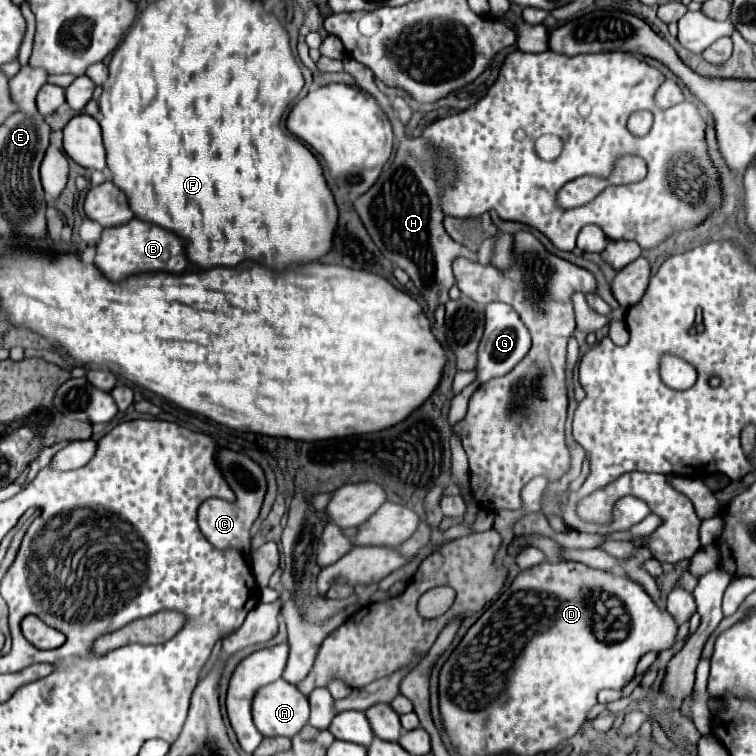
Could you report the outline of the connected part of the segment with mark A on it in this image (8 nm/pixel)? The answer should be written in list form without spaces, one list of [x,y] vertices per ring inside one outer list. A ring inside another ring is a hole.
[[[276,680],[256,692],[252,716],[262,736],[294,738],[308,724],[310,704],[294,684]]]

